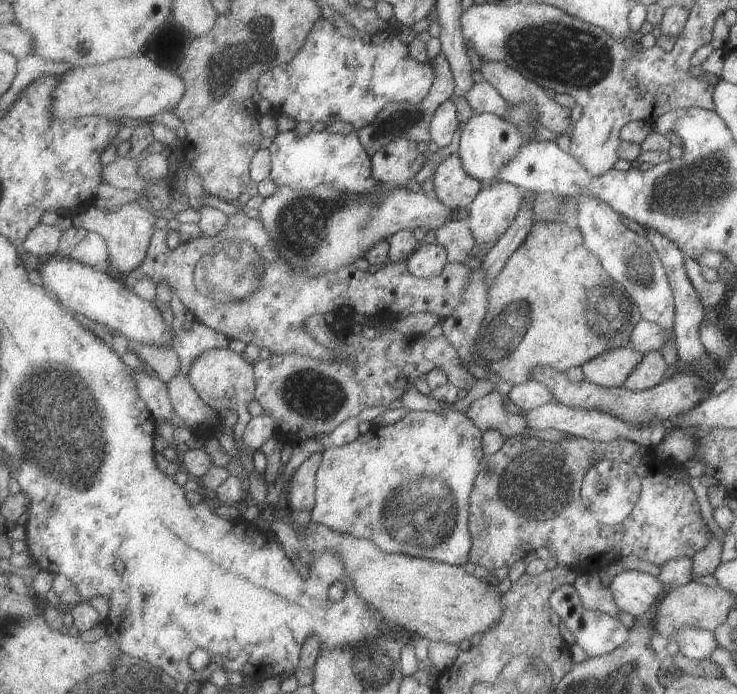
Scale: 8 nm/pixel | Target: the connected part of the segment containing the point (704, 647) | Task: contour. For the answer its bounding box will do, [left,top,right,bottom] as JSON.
[671,628,719,660]

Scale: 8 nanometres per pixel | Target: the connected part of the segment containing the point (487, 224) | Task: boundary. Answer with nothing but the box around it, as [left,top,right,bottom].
[469,181,525,244]

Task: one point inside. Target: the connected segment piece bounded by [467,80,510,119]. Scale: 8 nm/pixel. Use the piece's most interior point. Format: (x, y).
(485, 98)

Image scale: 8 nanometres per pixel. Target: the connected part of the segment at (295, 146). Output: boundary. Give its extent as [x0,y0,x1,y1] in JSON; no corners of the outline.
[270,130,380,196]

